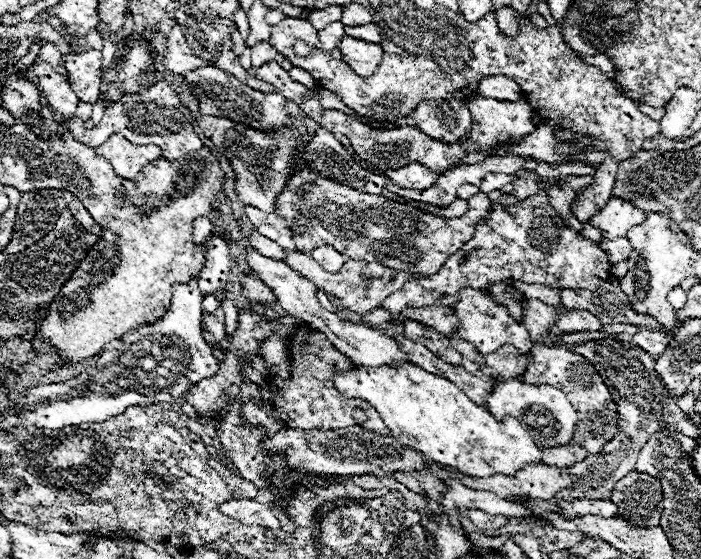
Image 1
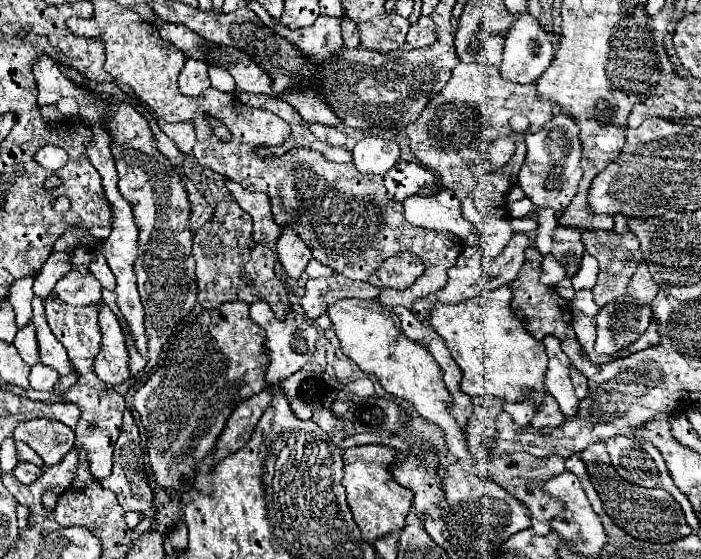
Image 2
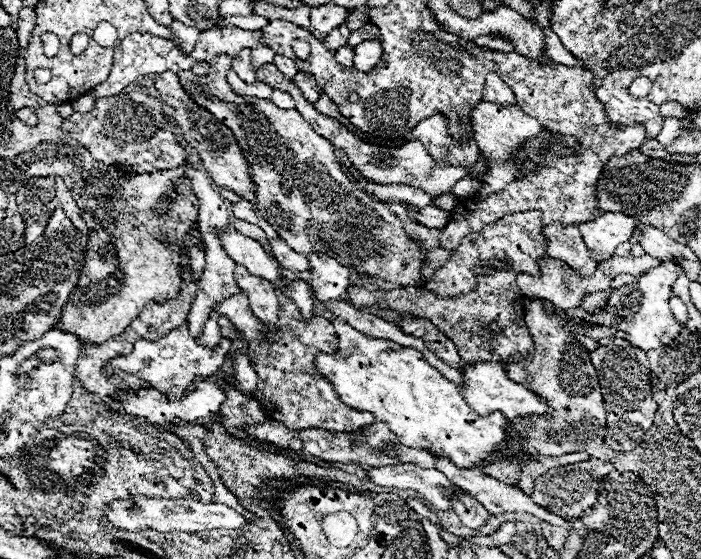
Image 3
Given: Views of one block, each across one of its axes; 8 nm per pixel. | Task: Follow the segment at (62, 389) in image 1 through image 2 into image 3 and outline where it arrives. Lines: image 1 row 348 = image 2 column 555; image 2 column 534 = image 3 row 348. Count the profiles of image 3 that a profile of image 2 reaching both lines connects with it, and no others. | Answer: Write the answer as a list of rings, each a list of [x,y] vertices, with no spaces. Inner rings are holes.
[[[184,322],[164,338],[136,340],[134,350],[128,356],[118,356],[106,364],[106,374],[112,376],[116,370],[124,374],[138,374],[138,378],[146,382],[144,388],[156,388],[162,394],[170,396],[172,400],[180,400],[186,394],[186,390],[194,386],[194,378],[208,378],[214,372],[218,372],[224,364],[226,354],[228,354],[228,340],[222,340],[222,344],[214,350],[198,346],[196,338],[188,330],[188,322]]]

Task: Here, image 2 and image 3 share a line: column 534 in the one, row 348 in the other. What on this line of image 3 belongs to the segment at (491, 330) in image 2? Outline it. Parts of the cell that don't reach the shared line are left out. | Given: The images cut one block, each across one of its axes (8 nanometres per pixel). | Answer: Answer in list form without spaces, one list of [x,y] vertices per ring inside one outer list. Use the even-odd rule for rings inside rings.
[[[334,318],[332,326],[336,330],[336,336],[340,340],[338,344],[338,354],[328,356],[328,354],[318,354],[314,360],[316,370],[326,376],[334,390],[338,392],[340,400],[356,410],[366,410],[372,412],[380,422],[388,424],[388,428],[410,448],[420,448],[428,450],[434,456],[446,456],[454,466],[462,468],[478,468],[484,466],[496,452],[498,444],[504,444],[508,440],[508,418],[500,412],[492,412],[490,416],[480,416],[476,414],[464,400],[460,388],[454,382],[448,382],[436,368],[432,368],[418,350],[398,346],[390,340],[378,340],[378,338],[368,338],[356,328],[352,328],[346,320]]]

